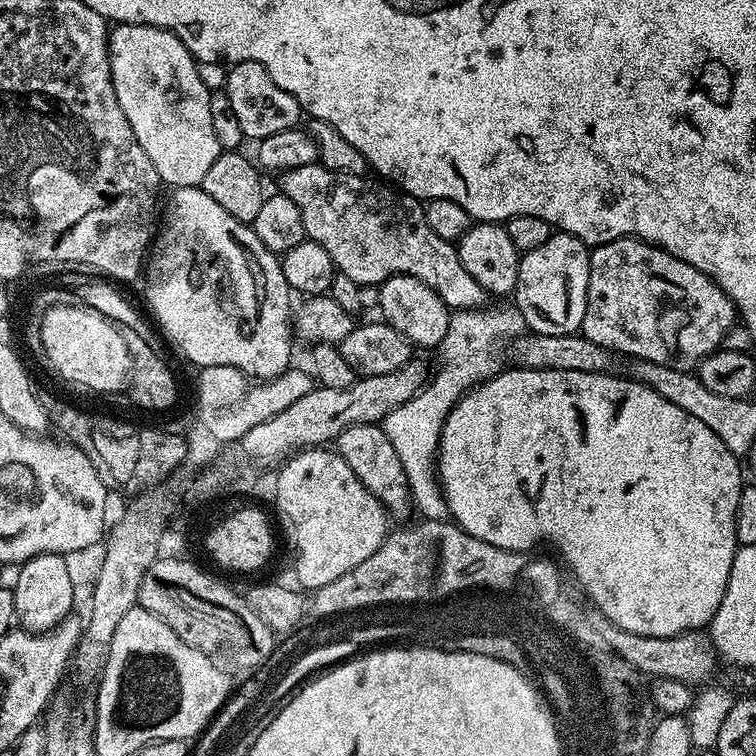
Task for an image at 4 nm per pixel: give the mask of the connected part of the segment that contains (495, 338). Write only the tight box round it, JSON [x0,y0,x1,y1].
[382,306,526,520]

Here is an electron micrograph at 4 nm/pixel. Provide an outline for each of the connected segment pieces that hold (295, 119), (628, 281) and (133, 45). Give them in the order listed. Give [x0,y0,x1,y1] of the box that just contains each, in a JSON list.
[[222,60,302,141],[580,236,738,372],[108,23,222,188]]

